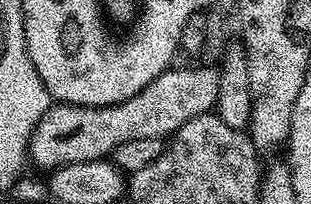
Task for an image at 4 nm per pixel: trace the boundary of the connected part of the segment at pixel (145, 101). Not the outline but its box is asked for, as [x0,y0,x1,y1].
[29,66,219,170]

